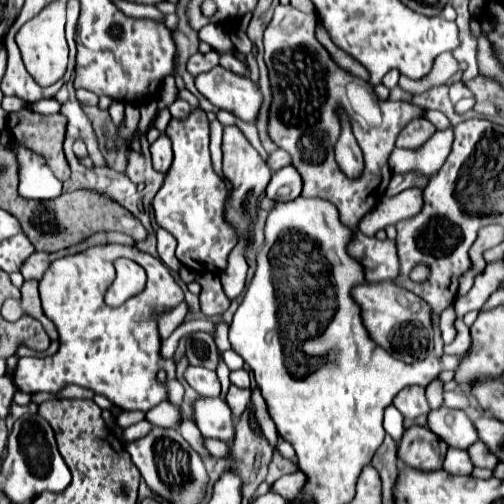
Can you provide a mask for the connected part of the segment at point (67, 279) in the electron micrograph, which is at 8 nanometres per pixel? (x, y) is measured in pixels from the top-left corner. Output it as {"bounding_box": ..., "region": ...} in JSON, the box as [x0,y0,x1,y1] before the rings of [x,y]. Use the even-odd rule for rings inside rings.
{"bounding_box":[14,245,184,411],"region":[[[126,245],[92,247],[86,253],[58,259],[40,279],[40,299],[46,317],[56,323],[60,335],[60,349],[52,357],[36,359],[22,357],[14,369],[14,385],[24,393],[58,393],[66,385],[80,385],[94,393],[106,395],[118,409],[150,411],[160,401],[168,399],[168,387],[158,381],[158,371],[166,369],[168,379],[176,379],[174,359],[164,359],[156,323],[144,319],[152,307],[174,307],[184,299],[184,291],[174,281],[170,269],[150,253]],[[126,257],[136,261],[148,275],[142,293],[130,297],[122,307],[108,307],[104,303],[106,289],[112,285],[116,271],[114,261]]]}

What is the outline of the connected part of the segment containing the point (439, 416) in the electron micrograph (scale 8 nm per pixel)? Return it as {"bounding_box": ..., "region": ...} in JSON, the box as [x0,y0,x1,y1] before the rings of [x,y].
{"bounding_box":[428,407,478,449],"region":[[[440,407],[436,411],[430,411],[428,415],[428,427],[440,435],[450,447],[456,449],[468,449],[472,443],[478,441],[478,433],[474,423],[464,411]]]}

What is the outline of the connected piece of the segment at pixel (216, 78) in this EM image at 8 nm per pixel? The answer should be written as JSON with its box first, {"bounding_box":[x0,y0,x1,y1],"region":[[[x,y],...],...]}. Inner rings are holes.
{"bounding_box":[196,65,262,123],"region":[[[222,65],[196,77],[198,91],[218,109],[226,109],[244,123],[256,123],[262,109],[262,93],[258,83],[236,75]]]}

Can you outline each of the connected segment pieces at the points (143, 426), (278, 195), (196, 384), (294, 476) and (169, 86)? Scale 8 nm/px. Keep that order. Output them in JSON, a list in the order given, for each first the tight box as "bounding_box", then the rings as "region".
[{"bounding_box":[124,419,152,441],"region":[[[146,419],[136,423],[136,425],[130,425],[128,429],[124,429],[124,441],[136,441],[136,439],[142,439],[144,435],[148,435],[152,431],[152,423],[148,423]]]},{"bounding_box":[266,165,302,201],"region":[[[288,165],[276,171],[266,187],[266,195],[272,201],[292,201],[302,193],[302,177],[296,167]]]},{"bounding_box":[186,365,220,397],"region":[[[190,365],[186,369],[186,383],[202,397],[220,397],[220,381],[214,371]]]},{"bounding_box":[272,471,308,501],"region":[[[296,471],[296,473],[290,473],[290,475],[280,477],[280,479],[272,485],[272,491],[278,493],[278,495],[282,495],[286,501],[290,501],[290,499],[296,499],[296,497],[300,495],[300,491],[302,491],[302,487],[306,485],[306,481],[308,481],[306,473]]]},{"bounding_box":[157,75,178,113],"region":[[[169,75],[162,82],[160,89],[160,99],[157,105],[158,113],[163,108],[168,108],[176,99],[178,94],[178,88],[175,83],[175,78],[173,75]]]}]

